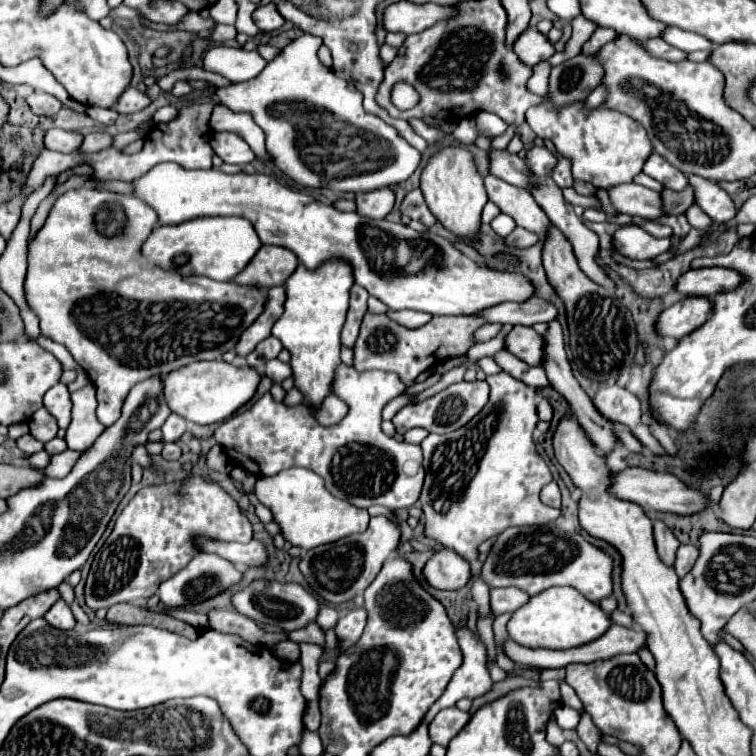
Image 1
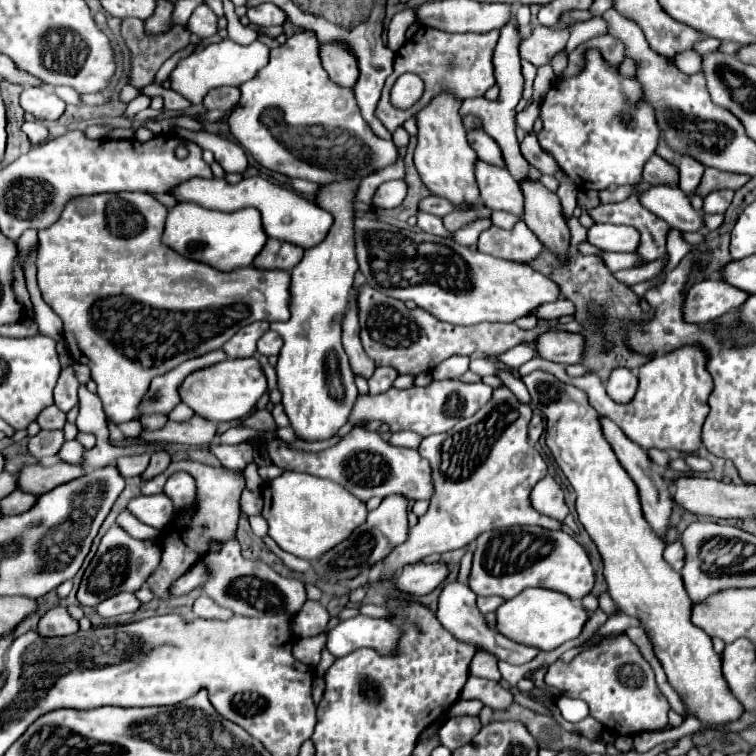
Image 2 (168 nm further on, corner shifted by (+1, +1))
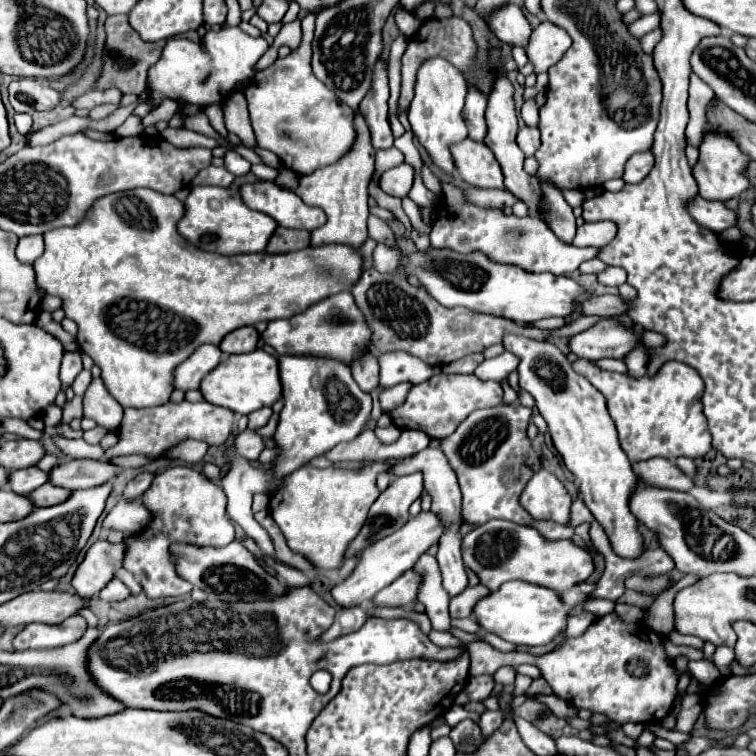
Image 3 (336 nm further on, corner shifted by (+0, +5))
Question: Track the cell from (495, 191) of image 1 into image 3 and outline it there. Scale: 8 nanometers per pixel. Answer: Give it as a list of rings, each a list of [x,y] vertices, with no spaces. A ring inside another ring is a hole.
[[[465,138],[449,146],[457,174],[477,188],[505,188],[503,172],[491,150],[483,142]]]

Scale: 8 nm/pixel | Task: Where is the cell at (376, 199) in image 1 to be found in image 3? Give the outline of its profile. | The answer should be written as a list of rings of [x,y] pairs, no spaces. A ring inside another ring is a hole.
[[[403,162],[403,164],[383,172],[383,176],[381,176],[381,190],[391,194],[391,196],[403,198],[403,196],[409,194],[411,186],[413,186],[413,178],[415,178],[413,166]]]

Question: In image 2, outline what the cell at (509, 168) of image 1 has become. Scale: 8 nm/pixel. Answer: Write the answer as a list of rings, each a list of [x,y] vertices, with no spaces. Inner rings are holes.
[[[482,128],[468,132],[468,142],[470,142],[470,146],[476,150],[476,154],[478,154],[480,160],[484,160],[484,162],[488,162],[488,164],[494,164],[494,166],[506,168],[498,144],[496,144],[488,134],[484,134]]]

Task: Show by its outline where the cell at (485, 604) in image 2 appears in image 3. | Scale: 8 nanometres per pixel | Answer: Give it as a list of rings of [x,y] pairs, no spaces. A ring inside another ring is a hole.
[[[477,584],[475,588],[465,588],[461,594],[457,594],[455,598],[451,598],[451,604],[449,604],[449,614],[451,618],[467,618],[471,616],[473,612],[473,606],[477,604],[479,598],[487,596],[487,588]]]

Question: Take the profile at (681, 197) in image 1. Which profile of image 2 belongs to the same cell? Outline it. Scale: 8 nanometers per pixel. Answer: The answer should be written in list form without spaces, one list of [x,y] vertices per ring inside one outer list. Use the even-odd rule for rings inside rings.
[[[706,168],[704,170],[704,176],[698,184],[698,188],[690,194],[698,194],[698,196],[706,196],[714,190],[722,190],[722,188],[730,188],[730,190],[738,190],[740,186],[744,186],[746,182],[750,180],[750,176],[744,176],[744,174],[728,174],[728,172],[720,172],[720,170],[712,170],[712,168]]]

